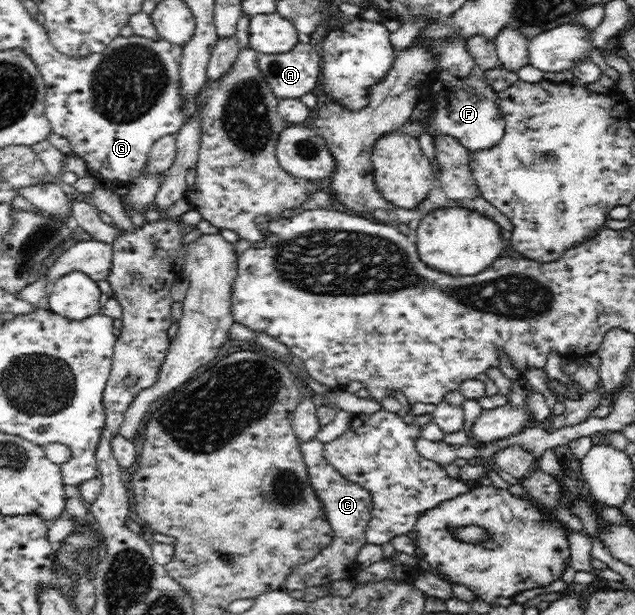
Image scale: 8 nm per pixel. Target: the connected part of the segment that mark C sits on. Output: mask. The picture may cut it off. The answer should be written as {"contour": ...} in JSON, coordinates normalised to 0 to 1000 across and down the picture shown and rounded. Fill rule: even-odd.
{"contour":[[[490,714],[472,720],[472,730],[482,754],[485,771],[499,808],[509,818],[512,844],[524,860],[524,878],[515,891],[509,891],[487,914],[471,917],[452,937],[446,956],[450,959],[480,959],[487,953],[520,953],[524,943],[556,945],[561,932],[569,925],[562,912],[565,894],[578,885],[573,872],[576,855],[586,839],[586,803],[562,785],[543,779],[529,761],[524,761],[509,733],[510,720]]]}

